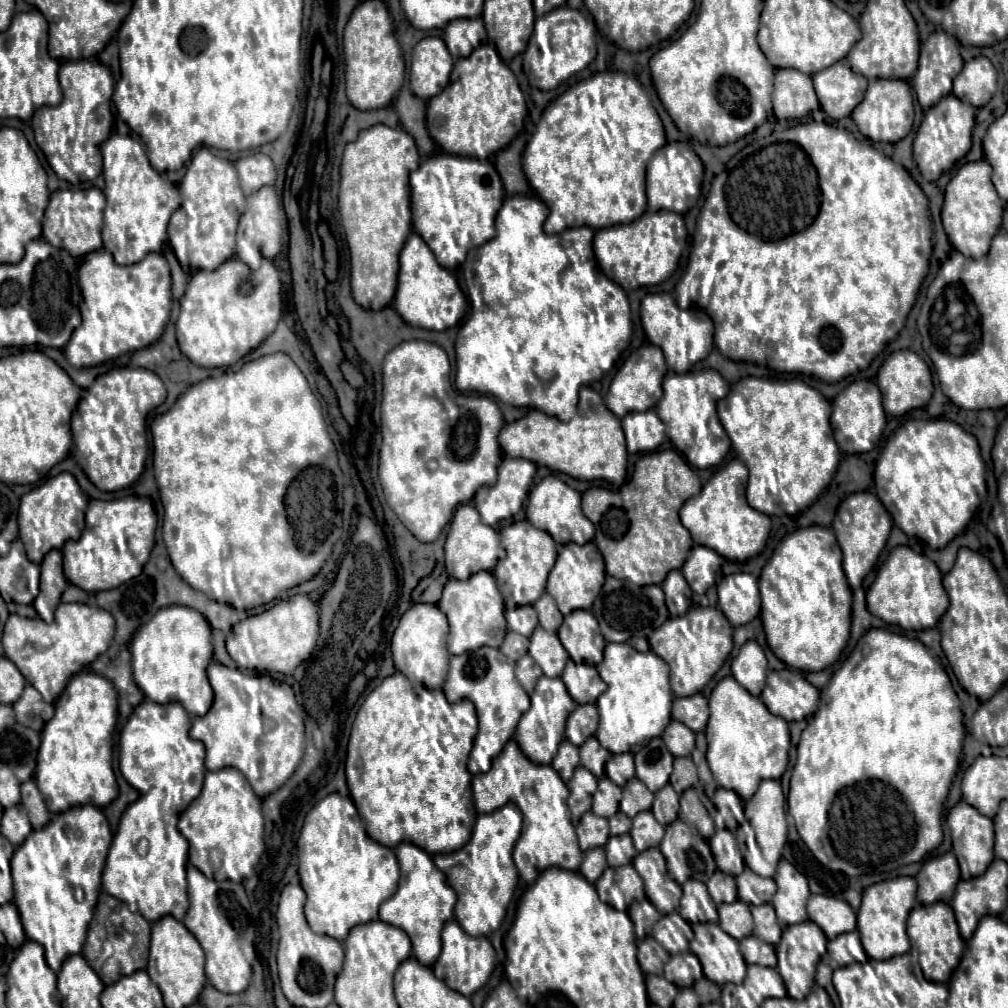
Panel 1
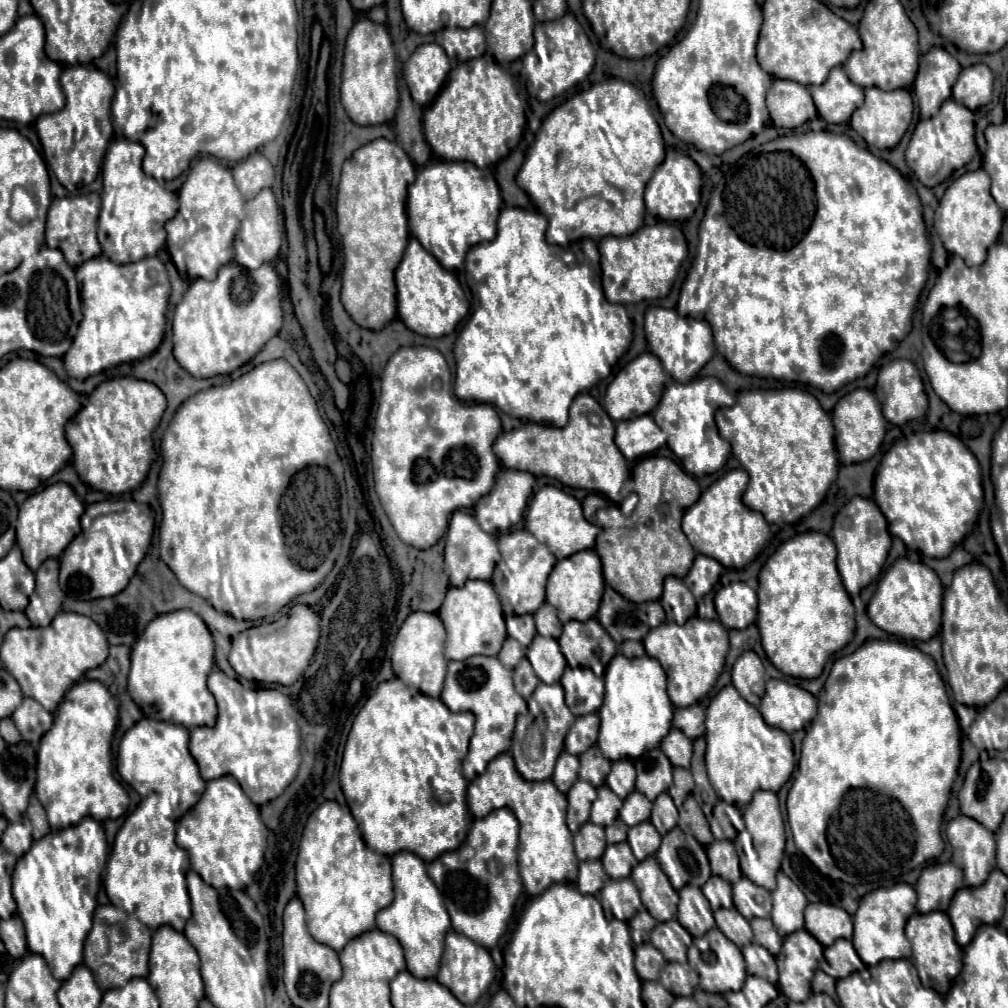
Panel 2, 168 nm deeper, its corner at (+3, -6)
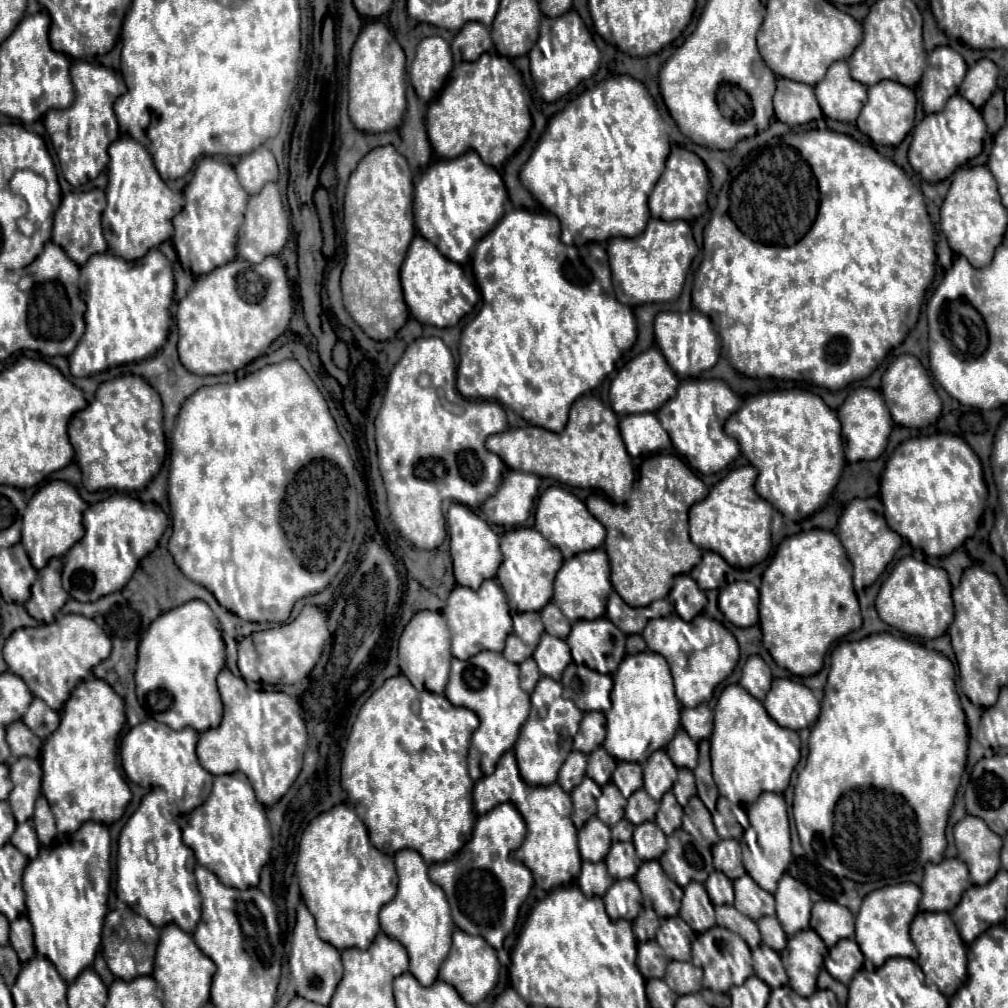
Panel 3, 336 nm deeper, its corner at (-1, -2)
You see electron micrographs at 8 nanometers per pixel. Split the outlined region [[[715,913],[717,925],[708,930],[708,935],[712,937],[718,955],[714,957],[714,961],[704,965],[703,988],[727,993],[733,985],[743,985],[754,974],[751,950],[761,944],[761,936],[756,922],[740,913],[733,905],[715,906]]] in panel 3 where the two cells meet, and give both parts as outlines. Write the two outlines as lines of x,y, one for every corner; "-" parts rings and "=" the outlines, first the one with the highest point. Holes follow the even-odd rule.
733,905
715,906
716,923
740,935
750,950
761,944
760,931
755,921
740,913
=
716,925
708,930
716,945
716,957
704,965
704,987
727,993
733,985
743,983
754,974
750,947
744,939
724,927

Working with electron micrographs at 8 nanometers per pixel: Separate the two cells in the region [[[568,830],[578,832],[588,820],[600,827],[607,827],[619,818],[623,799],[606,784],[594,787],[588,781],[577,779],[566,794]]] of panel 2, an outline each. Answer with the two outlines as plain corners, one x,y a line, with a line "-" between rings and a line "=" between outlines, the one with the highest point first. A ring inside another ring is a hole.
579,778
568,790
566,798
568,830
575,834
590,818
592,805
597,798
597,787
=
606,784
597,787
597,798
592,805
589,821
600,827
607,827
619,818
622,806
623,799
612,792

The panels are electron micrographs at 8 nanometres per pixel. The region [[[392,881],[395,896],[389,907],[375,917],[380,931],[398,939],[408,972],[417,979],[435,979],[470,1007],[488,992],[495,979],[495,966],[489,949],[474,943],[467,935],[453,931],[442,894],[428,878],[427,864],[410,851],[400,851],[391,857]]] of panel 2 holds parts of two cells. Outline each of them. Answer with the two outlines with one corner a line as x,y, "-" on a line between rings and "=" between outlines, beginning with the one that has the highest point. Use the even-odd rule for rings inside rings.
400,851
391,857
392,881
395,896
389,907
381,909
375,917
380,931
398,939
408,972
417,979
435,979
441,967
445,948
445,935
451,930
451,919
442,894
428,878
427,864
410,851
=
449,930
445,935
445,948
441,957
441,967
437,972
436,981
446,987
460,1000
464,1006
470,1007
488,992
498,970
492,961
489,949
474,943
467,935

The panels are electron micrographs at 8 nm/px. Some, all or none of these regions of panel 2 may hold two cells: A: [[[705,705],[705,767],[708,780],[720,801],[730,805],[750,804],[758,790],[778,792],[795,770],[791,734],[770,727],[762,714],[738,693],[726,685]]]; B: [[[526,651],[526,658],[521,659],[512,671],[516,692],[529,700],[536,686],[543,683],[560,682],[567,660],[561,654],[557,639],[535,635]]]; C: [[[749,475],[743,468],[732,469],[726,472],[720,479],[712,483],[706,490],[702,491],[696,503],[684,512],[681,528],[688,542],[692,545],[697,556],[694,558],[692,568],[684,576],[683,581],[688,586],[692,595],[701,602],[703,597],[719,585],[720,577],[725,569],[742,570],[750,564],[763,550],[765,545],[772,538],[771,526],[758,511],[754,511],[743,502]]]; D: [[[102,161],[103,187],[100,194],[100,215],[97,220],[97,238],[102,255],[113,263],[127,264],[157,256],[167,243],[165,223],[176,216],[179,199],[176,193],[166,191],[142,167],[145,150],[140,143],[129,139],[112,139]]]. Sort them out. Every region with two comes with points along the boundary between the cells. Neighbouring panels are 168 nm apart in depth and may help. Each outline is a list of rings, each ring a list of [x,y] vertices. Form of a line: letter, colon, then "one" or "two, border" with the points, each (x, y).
A: one
B: two, border (527, 657), (532, 670), (541, 681)
C: two, border (697, 554), (705, 554), (715, 558), (725, 568)
D: one

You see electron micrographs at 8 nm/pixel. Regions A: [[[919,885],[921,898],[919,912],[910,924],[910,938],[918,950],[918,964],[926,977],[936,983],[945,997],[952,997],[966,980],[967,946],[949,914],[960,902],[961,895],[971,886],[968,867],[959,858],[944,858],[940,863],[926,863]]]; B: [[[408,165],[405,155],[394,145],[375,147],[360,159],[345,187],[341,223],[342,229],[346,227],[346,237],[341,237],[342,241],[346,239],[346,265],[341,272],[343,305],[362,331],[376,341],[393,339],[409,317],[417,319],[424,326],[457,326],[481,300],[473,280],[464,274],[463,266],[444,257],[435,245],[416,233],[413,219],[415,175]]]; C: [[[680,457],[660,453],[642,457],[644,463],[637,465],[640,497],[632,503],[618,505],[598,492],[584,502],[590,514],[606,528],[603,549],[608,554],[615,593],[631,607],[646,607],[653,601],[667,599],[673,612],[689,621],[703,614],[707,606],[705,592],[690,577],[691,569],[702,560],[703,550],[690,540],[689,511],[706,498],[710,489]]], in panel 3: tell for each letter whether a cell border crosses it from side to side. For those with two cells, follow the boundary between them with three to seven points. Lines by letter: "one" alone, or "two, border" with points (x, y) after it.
A: two, border (919, 911), (946, 910), (949, 912)
B: two, border (416, 233), (412, 237), (399, 270), (400, 286), (410, 316)
C: two, border (689, 574), (678, 574), (672, 580), (672, 585), (666, 598)

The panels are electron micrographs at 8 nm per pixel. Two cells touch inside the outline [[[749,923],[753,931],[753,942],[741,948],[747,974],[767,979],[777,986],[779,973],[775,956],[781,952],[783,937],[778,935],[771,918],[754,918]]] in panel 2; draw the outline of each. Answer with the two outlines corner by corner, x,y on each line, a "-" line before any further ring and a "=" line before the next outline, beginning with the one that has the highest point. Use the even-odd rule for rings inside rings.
754,918
751,921
753,943
762,945
771,955
777,956
781,951
783,937
778,935
771,918
=
750,943
741,948
742,955
747,965
747,974
767,979
777,986
779,973
776,967
775,956
766,948
756,943

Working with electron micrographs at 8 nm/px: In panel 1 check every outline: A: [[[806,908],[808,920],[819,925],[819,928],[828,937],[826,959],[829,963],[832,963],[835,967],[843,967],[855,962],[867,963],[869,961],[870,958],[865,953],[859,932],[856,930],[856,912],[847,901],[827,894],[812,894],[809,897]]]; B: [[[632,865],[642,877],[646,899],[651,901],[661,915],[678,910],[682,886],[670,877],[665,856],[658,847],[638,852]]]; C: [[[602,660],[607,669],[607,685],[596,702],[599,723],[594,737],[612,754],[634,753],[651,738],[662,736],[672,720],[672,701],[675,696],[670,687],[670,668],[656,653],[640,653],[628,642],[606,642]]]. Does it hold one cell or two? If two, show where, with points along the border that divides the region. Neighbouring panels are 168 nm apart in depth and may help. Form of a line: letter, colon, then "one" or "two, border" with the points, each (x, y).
A: two, border (855, 930), (841, 932), (828, 940)
B: one
C: one

